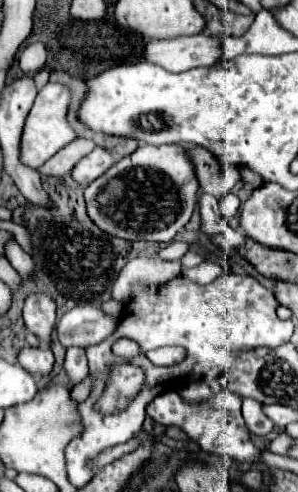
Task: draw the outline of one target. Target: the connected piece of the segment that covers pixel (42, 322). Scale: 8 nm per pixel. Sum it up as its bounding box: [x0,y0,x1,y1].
[24,293,56,345]

